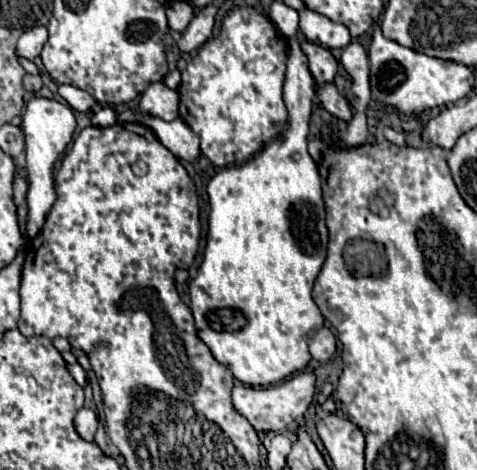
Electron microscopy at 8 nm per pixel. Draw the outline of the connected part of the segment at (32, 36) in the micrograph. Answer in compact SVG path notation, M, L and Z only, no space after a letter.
M43 25L33 27L33 29L25 31L19 37L19 41L17 41L17 55L33 61L33 59L37 59L41 55L41 49L43 49L45 43L47 43L47 27L43 27Z

